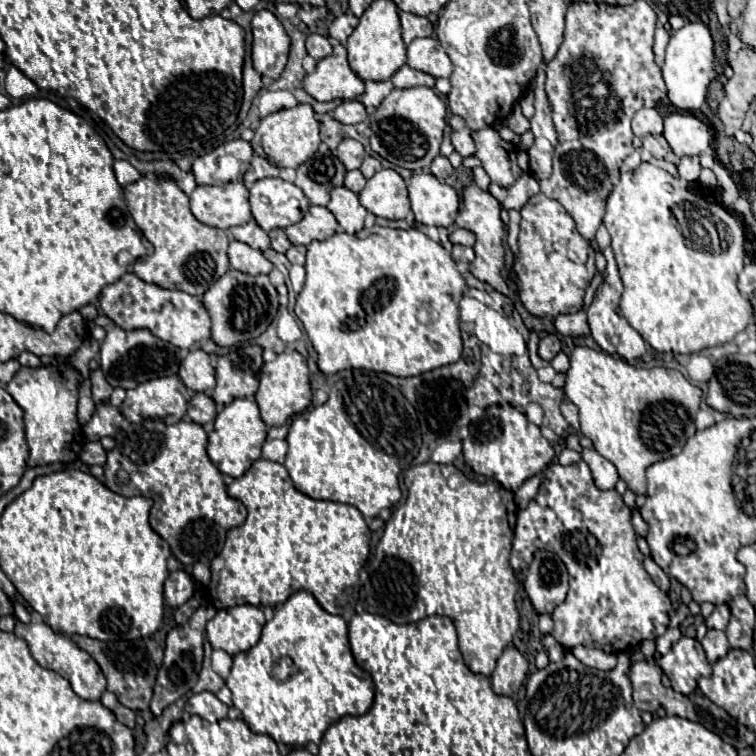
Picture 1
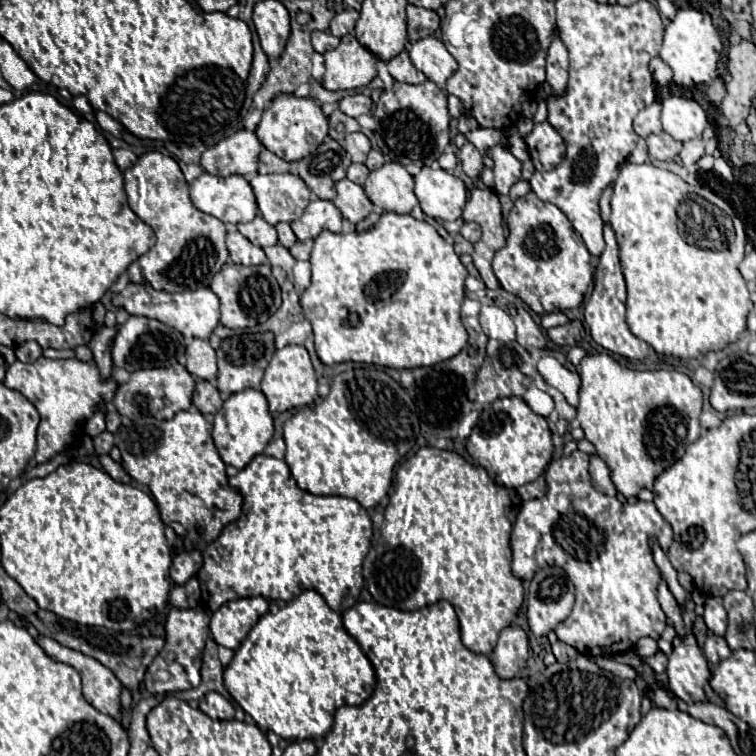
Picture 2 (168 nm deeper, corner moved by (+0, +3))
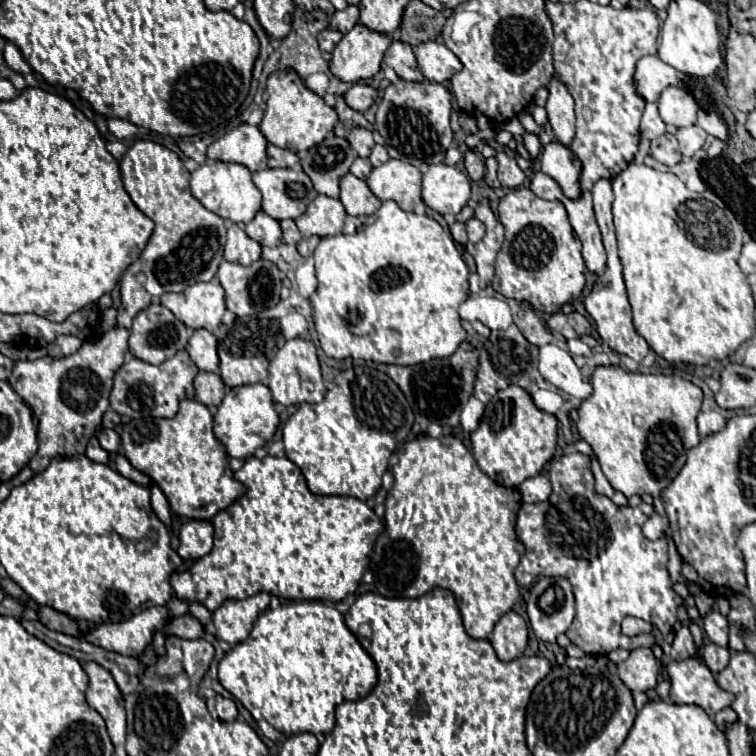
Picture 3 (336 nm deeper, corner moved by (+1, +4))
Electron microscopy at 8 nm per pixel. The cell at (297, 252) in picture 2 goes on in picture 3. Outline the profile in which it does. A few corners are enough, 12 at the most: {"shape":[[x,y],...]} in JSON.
{"shape":[[302,238],[296,244],[304,258],[312,256],[320,239]]}

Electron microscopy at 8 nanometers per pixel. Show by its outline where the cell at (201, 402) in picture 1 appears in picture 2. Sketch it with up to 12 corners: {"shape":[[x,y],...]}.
{"shape":[[197,381],[193,405],[203,415],[215,415],[221,405],[219,389]]}

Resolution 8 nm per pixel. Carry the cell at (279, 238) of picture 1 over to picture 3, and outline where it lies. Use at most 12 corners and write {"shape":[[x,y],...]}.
{"shape":[[282,220],[282,238],[286,244],[302,240],[294,220]]}

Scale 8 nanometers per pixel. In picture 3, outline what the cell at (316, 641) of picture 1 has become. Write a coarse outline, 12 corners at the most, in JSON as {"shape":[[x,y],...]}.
{"shape":[[332,604],[262,612],[218,680],[282,734],[328,734],[378,680]]}

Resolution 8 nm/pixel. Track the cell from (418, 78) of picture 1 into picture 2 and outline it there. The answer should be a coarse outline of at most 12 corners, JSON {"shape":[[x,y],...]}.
{"shape":[[407,51],[389,59],[393,79],[423,83],[427,77],[413,67]]}

